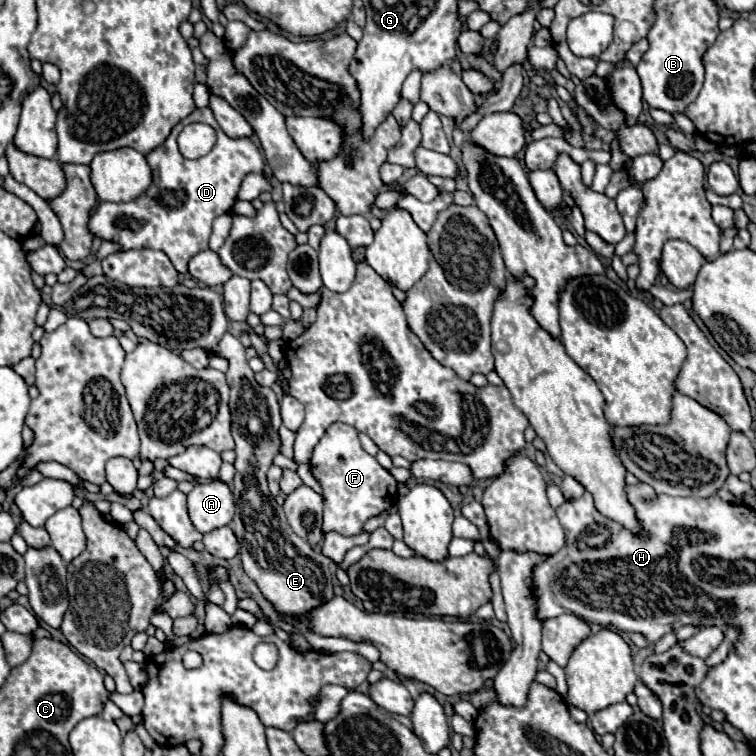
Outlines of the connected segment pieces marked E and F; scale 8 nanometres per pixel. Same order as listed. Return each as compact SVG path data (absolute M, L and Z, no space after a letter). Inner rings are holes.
M226 333L218 347L216 355L226 357L230 367L226 371L230 387L230 413L232 413L232 437L236 443L236 475L234 475L234 499L238 515L244 523L244 539L240 543L240 557L244 571L250 579L256 581L262 595L288 617L304 615L312 607L332 599L332 579L330 579L330 559L322 553L316 553L304 539L300 539L288 525L282 505L276 503L276 497L268 489L266 473L272 465L272 459L280 453L282 441L278 429L282 425L278 399L272 389L266 389L256 383L254 371L248 367L246 349L238 337Z
M332 423L328 427L326 435L314 447L310 469L324 491L324 531L358 535L370 517L384 513L396 501L396 479L360 447L358 431L346 423Z

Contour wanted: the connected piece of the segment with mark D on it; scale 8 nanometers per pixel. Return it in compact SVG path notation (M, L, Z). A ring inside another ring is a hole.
M204 107L204 109L194 109L186 119L182 119L172 129L172 133L164 141L164 145L150 151L146 155L146 159L148 159L148 165L152 167L152 185L134 201L128 201L128 203L98 203L94 213L90 215L88 229L94 237L98 237L102 241L118 243L120 251L130 251L130 249L158 249L158 251L164 251L168 255L168 259L172 261L172 265L176 267L176 271L186 275L190 259L194 255L198 255L200 251L208 249L208 237L210 237L210 231L212 231L214 217L218 217L222 213L230 213L244 175L262 173L262 167L264 167L262 155L250 139L228 139L224 135L224 131L220 131L210 107ZM194 121L208 123L210 127L214 127L216 135L218 135L218 141L216 141L214 149L208 155L192 161L192 159L182 157L182 153L178 151L178 145L176 145L176 137L182 131L184 125L194 123Z

